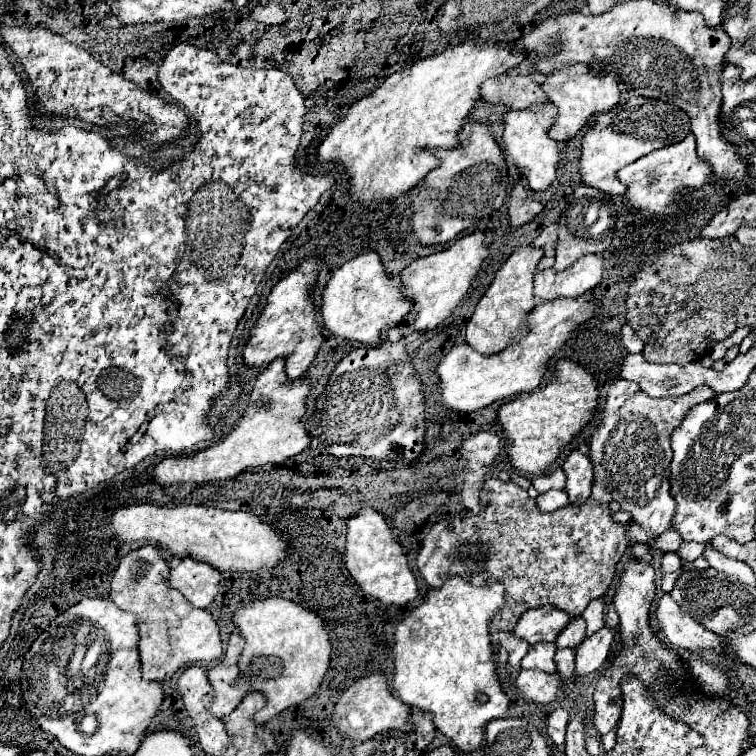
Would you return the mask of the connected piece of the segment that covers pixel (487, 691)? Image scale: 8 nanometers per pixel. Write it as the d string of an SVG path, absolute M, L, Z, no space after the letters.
M454 575L438 589L430 587L424 603L398 621L394 631L394 693L408 707L432 713L436 729L466 753L480 747L488 721L504 717L508 709L508 697L498 685L488 631L488 621L502 603L502 583L472 585Z

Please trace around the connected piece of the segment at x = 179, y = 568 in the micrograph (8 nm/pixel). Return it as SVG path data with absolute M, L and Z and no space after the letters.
M184 557L174 569L170 569L168 581L170 587L180 591L198 609L206 609L220 589L218 569L192 557Z

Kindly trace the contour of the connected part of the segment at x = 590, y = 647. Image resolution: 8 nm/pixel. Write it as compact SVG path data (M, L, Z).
M602 627L598 633L594 633L590 639L582 643L582 647L576 649L576 671L574 675L582 677L592 671L596 671L608 657L612 643L612 631L608 627Z

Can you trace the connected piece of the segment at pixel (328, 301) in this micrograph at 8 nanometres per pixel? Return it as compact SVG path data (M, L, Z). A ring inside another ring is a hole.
M362 253L352 261L346 261L330 277L322 293L322 325L330 335L338 339L358 341L362 345L378 345L384 329L402 323L410 311L410 301L402 299L400 287L394 287L384 271L384 265L376 253Z

